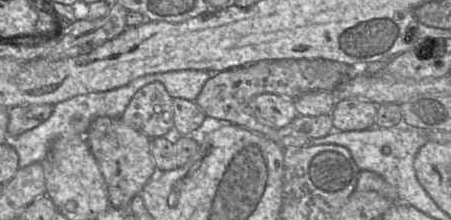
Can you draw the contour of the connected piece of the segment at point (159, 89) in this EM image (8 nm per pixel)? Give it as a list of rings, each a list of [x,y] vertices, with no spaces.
[[[159,82],[138,90],[120,119],[149,138],[174,135],[173,98]]]

